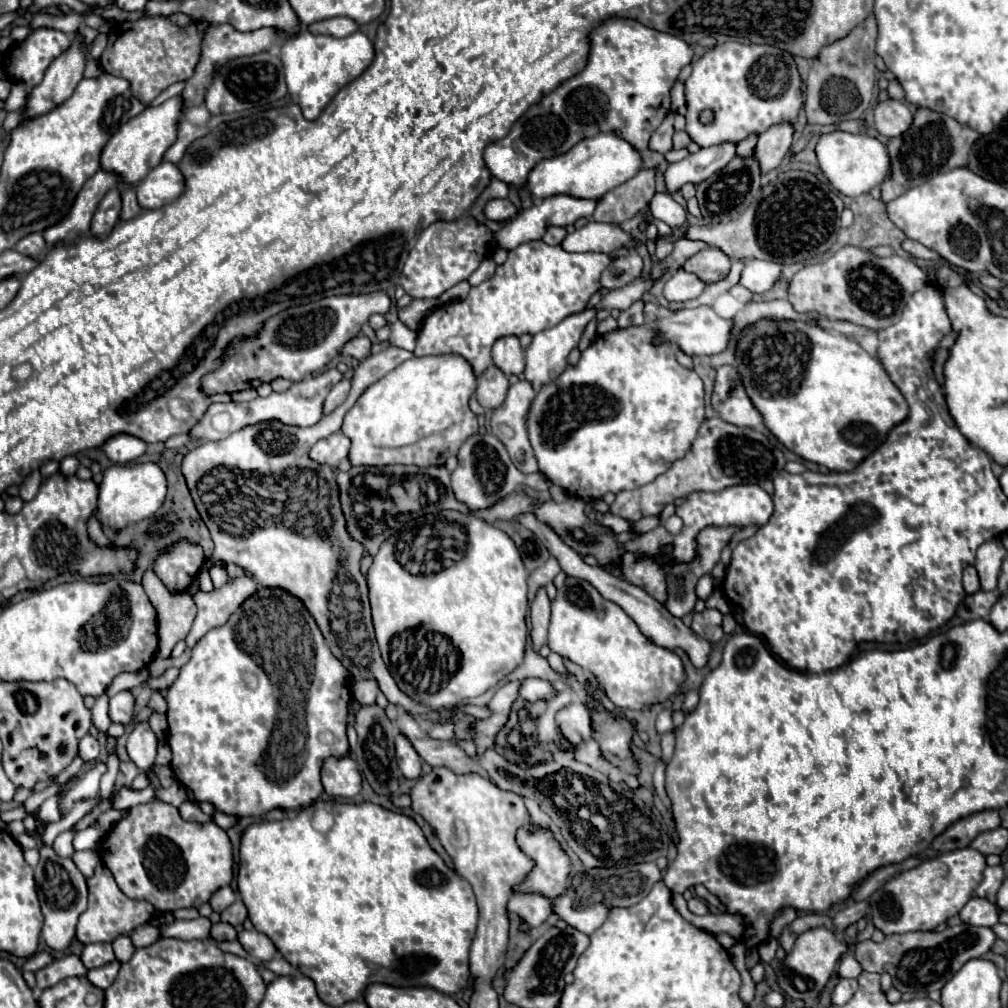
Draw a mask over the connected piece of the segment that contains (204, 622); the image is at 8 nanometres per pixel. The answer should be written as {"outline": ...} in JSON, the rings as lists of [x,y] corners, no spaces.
{"outline":[[[242,575],[210,593],[196,593],[194,603],[198,607],[198,615],[186,637],[188,647],[194,647],[196,641],[200,641],[210,629],[222,627],[230,619],[230,615],[244,603],[244,599],[252,597],[256,591],[256,581],[250,575]]]}

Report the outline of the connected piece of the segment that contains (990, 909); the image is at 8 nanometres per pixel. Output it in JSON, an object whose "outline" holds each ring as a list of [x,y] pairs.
{"outline":[[[972,897],[960,911],[960,919],[974,927],[994,927],[998,923],[998,909],[988,899]]]}

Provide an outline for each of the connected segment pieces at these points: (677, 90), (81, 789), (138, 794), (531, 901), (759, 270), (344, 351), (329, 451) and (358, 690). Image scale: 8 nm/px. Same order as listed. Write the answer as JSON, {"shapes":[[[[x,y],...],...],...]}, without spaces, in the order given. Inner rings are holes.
{"shapes":[[[[678,81],[678,83],[676,83],[674,87],[672,87],[670,97],[671,97],[671,108],[670,108],[671,111],[676,111],[676,109],[680,107],[680,105],[684,105],[685,104],[684,83],[680,83],[680,81]]],[[[96,763],[76,785],[72,791],[68,791],[68,795],[64,797],[62,805],[60,805],[60,811],[66,813],[72,809],[72,805],[78,801],[78,799],[98,799],[100,797],[100,777],[102,773],[106,771],[106,767],[102,763]]],[[[124,785],[120,789],[116,789],[108,801],[112,809],[132,809],[140,803],[148,803],[154,799],[154,789],[146,787],[146,789],[132,789],[130,785]]],[[[528,893],[528,895],[512,895],[508,901],[508,909],[516,909],[516,911],[526,911],[528,913],[528,923],[530,927],[540,927],[550,911],[552,911],[552,903],[536,893]]],[[[746,261],[746,267],[740,275],[740,285],[752,293],[766,293],[780,277],[780,265],[772,261]]],[[[358,335],[354,339],[350,339],[348,343],[344,343],[344,347],[340,349],[340,355],[344,357],[354,357],[354,359],[364,359],[370,355],[370,339],[364,337],[364,335]]],[[[334,433],[326,439],[320,439],[312,449],[310,449],[310,459],[316,463],[330,465],[332,469],[338,467],[338,463],[348,457],[350,451],[350,439],[344,437],[342,433]]],[[[356,681],[354,683],[354,699],[360,705],[372,705],[372,703],[376,703],[376,695],[378,695],[376,681]]]]}

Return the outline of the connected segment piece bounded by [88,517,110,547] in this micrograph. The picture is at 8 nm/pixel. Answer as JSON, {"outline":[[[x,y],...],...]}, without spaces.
{"outline":[[[92,517],[92,519],[88,521],[88,527],[90,527],[92,539],[94,539],[100,547],[108,547],[108,545],[110,545],[110,539],[104,535],[104,531],[102,531],[102,527],[100,527],[100,523],[98,523],[96,517]]]}

